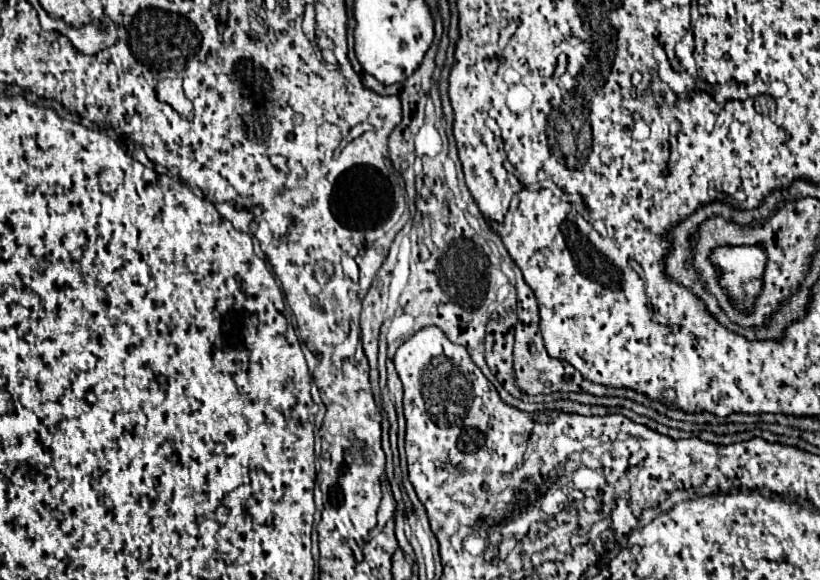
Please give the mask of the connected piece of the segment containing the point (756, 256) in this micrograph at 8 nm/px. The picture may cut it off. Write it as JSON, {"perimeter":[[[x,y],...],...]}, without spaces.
{"perimeter":[[[720,245],[710,251],[710,261],[720,271],[720,285],[730,303],[744,315],[754,311],[754,301],[762,291],[762,273],[766,267],[766,249],[762,245]]]}

